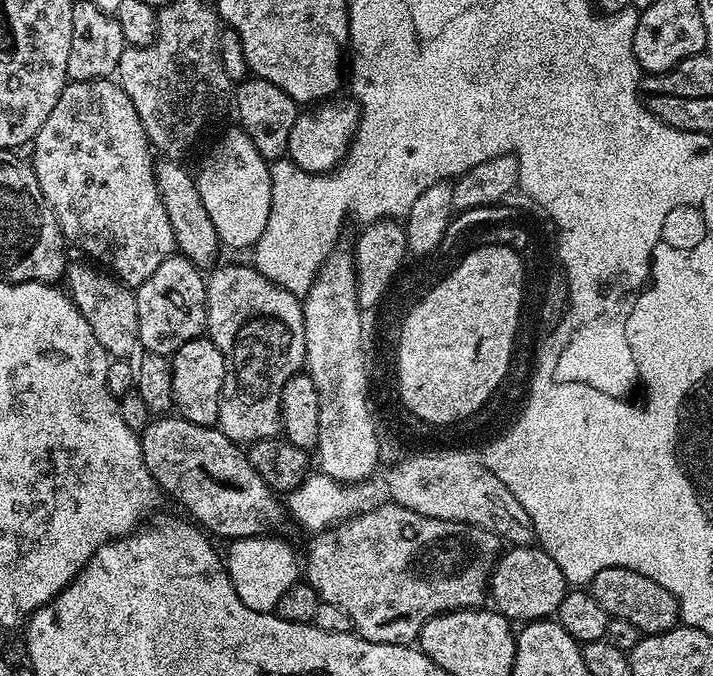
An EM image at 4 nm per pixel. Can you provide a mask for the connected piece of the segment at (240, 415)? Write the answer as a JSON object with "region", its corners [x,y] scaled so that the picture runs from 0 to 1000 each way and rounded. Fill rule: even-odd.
{"region":[[[314,391],[299,395],[290,404],[289,419],[292,423],[292,484],[289,487],[290,501],[306,512],[306,518],[314,525],[314,575],[309,584],[309,618],[306,633],[337,660],[352,660],[358,651],[372,651],[380,645],[387,645],[394,638],[393,596],[398,587],[398,572],[415,556],[422,555],[428,543],[428,527],[431,524],[429,506],[426,504],[426,479],[424,450],[410,433],[396,429],[388,420],[381,420],[366,402],[360,402],[358,395],[342,391]]]}

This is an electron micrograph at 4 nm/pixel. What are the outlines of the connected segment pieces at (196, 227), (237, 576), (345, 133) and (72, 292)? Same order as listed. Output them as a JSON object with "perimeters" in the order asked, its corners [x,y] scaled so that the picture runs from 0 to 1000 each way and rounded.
{"perimeters":[[[[230,234],[217,244],[222,287],[227,305],[233,305],[233,322],[238,322],[251,377],[286,399],[304,389],[303,377],[311,373],[311,362],[300,340],[300,328],[295,328],[295,317],[289,317],[289,305],[283,305],[273,265],[252,243],[257,241]]],[[[374,790],[367,793],[345,794],[342,797],[327,797],[318,808],[320,822],[317,817],[317,839],[320,842],[320,854],[325,858],[328,873],[334,879],[334,885],[339,885],[342,893],[355,896],[366,896],[365,893],[386,895],[390,885],[396,885],[396,879],[401,879],[401,873],[407,873],[407,867],[417,862],[424,852],[424,834],[415,830],[412,818],[404,812],[404,805],[398,799],[386,799],[386,791]]],[[[459,146],[422,164],[407,192],[403,229],[408,241],[435,256],[467,253],[487,232],[488,217],[505,183],[505,155],[495,146]]],[[[114,386],[97,389],[91,395],[90,417],[95,420],[94,433],[107,457],[125,478],[126,488],[132,490],[132,497],[146,521],[158,531],[174,530],[195,513],[189,430],[130,389]]]]}

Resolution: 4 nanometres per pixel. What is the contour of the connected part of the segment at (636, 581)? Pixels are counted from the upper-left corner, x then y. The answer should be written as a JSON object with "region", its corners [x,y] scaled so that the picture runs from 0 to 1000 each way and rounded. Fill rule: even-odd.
{"region":[[[851,840],[833,849],[827,865],[830,882],[850,902],[856,914],[878,914],[878,920],[889,920],[899,938],[938,935],[950,928],[954,917],[954,889],[934,873],[934,867],[923,867],[917,855],[906,855],[882,840]]]}

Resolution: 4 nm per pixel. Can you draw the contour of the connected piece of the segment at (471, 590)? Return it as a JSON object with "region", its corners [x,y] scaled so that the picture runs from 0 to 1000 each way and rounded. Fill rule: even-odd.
{"region":[[[532,746],[518,757],[504,757],[436,794],[429,828],[429,858],[450,889],[491,908],[498,939],[526,953],[576,954],[603,914],[647,899],[670,899],[687,876],[690,843],[704,821],[704,800],[687,784],[603,766],[557,746]]]}

